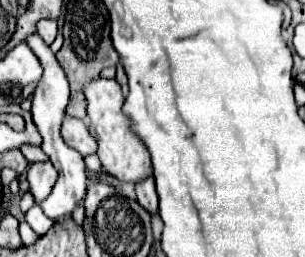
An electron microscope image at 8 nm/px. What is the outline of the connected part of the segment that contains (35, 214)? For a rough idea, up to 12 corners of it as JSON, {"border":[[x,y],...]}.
{"border":[[39,205],[25,213],[37,235],[53,227],[53,221],[41,211]]}

